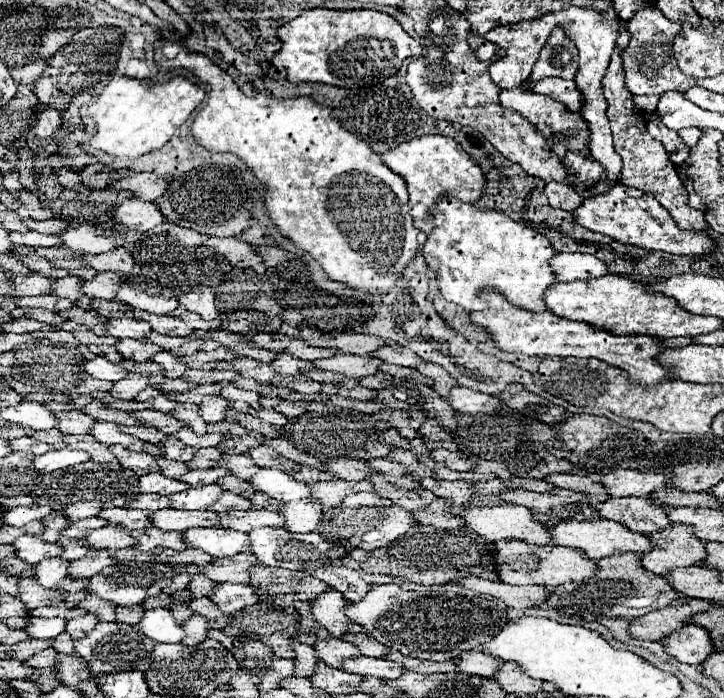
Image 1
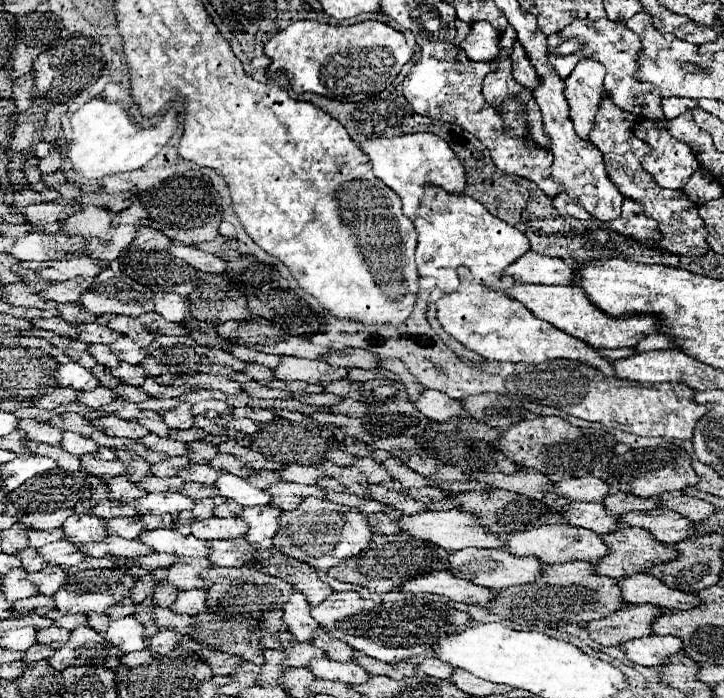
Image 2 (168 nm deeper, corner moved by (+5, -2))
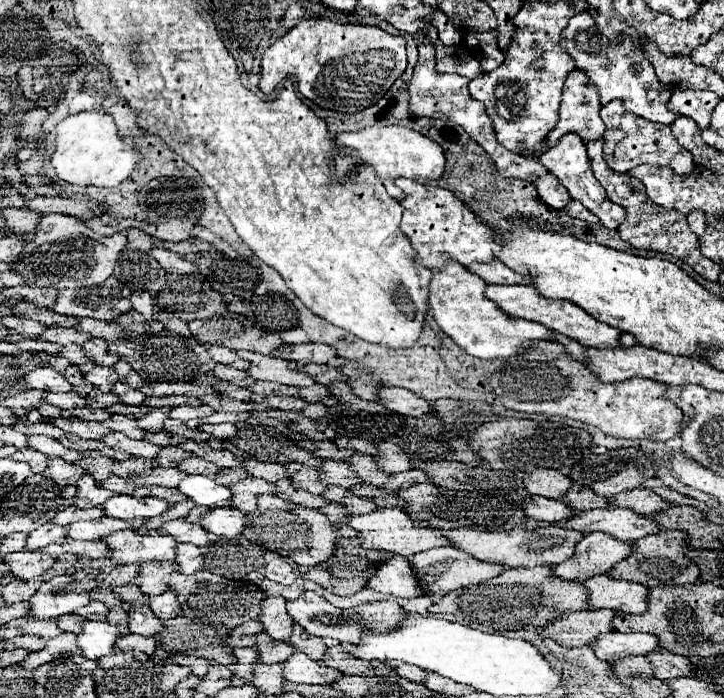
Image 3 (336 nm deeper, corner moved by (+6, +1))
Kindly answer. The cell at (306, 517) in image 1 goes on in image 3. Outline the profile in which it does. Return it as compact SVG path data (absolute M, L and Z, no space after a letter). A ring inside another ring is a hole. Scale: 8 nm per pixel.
M226 507L226 509L210 509L202 519L200 525L220 537L242 537L248 525L248 515L240 509Z

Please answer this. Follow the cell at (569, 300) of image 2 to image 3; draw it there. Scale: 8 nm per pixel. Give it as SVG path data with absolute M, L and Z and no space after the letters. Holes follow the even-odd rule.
M488 285L486 287L486 297L492 299L502 311L506 311L512 317L522 317L528 321L538 321L542 325L546 325L548 329L562 333L566 337L572 337L576 341L580 341L586 347L596 347L596 349L612 349L618 345L622 331L616 327L610 327L602 321L596 321L594 317L590 317L582 307L566 301L566 299L558 299L558 301L550 301L546 297L542 297L538 291L534 291L534 285Z

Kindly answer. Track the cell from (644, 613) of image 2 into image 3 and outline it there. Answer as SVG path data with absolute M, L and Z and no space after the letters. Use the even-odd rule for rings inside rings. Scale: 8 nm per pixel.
M596 609L596 611L576 611L564 613L554 623L540 629L540 635L546 639L554 639L566 647L584 647L590 641L598 639L598 635L610 633L612 621L618 613L612 609Z

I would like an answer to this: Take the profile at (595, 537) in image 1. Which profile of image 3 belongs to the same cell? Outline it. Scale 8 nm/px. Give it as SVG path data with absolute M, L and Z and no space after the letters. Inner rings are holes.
M546 525L534 531L522 527L512 531L478 531L478 529L454 529L442 531L456 547L474 555L480 561L504 563L508 567L536 567L536 565L558 565L574 553L574 545L584 537L584 533L574 533L572 529L562 529L560 525Z

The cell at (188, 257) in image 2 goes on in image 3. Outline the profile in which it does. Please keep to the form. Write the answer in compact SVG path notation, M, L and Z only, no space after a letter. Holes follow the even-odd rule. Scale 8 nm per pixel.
M154 247L152 249L152 257L164 267L166 273L176 273L176 275L184 275L184 273L194 273L196 271L196 265L186 261L184 257L180 257L178 253L174 251L168 251L168 249L158 249Z

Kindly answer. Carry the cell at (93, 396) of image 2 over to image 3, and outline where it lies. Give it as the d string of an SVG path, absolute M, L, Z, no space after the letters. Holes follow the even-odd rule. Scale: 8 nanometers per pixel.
M70 391L70 393L48 393L46 395L46 403L52 403L60 409L74 409L74 407L84 407L86 405L86 397Z

